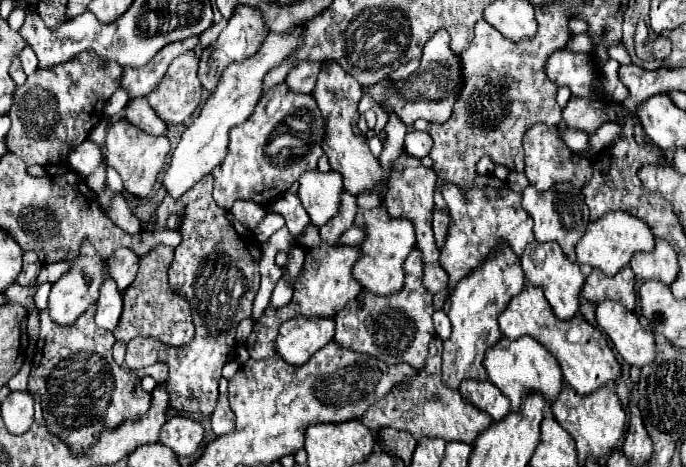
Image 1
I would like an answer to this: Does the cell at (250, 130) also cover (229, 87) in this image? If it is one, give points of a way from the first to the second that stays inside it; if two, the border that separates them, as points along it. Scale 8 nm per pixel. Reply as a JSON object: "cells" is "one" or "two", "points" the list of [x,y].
{"cells":"two","points":[[211,175],[212,170],[226,159],[229,131],[234,126],[243,124],[250,118],[254,113],[256,104],[258,104],[263,96],[263,92]]}

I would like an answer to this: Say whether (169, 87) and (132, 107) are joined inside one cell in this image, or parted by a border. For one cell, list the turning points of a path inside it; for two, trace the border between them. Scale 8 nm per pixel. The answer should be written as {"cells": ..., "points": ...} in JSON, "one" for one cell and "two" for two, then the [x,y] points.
{"cells":"two","points":[[145,97],[147,103],[152,107],[152,110],[154,110],[154,112],[158,115],[158,118],[162,120],[164,124],[167,124],[167,127]]}

